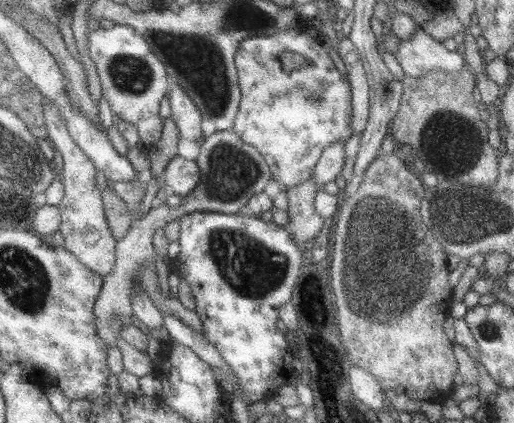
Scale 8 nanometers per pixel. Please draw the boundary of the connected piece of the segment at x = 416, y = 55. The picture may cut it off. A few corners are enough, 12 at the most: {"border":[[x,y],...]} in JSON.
{"border":[[421,26],[394,56],[413,78],[435,69],[455,75],[467,66]]}

